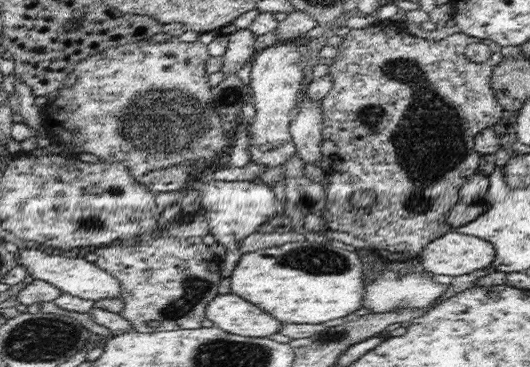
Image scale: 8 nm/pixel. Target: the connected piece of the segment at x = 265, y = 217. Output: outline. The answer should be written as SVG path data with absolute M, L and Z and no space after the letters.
M210 178L206 182L199 183L192 180L188 187L197 189L199 196L197 202L207 217L210 233L216 238L217 243L227 249L227 254L223 258L220 268L222 278L231 276L235 266L241 259L241 242L246 236L259 231L265 222L285 214L284 200L280 200L274 193L273 188L266 186L264 183L256 184L252 181L227 181L213 180Z

